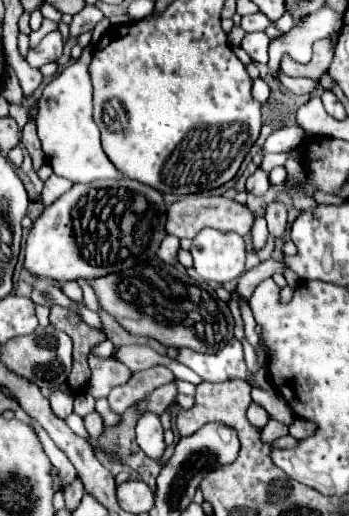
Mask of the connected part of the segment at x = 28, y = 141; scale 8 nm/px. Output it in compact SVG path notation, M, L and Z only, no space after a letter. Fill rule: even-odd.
M29 117L27 125L23 127L23 139L21 139L21 147L25 147L33 159L33 169L39 171L39 167L45 163L45 155L41 151L41 145L39 145L39 139L37 139L37 133L35 133L35 119Z

